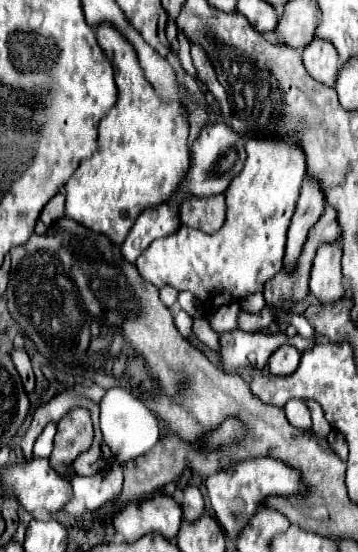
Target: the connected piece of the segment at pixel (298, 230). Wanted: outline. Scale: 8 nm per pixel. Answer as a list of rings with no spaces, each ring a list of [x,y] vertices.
[[[304,180],[302,190],[300,190],[300,198],[296,204],[296,212],[294,212],[290,228],[288,228],[284,270],[292,270],[292,266],[296,266],[296,258],[300,258],[300,250],[306,242],[308,230],[318,222],[322,210],[324,210],[322,190],[314,182]]]

